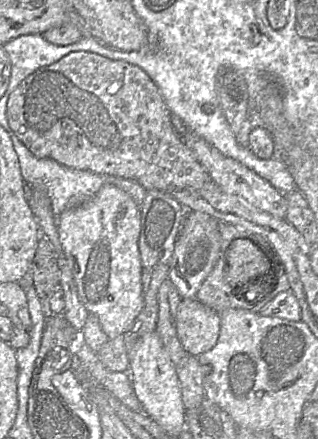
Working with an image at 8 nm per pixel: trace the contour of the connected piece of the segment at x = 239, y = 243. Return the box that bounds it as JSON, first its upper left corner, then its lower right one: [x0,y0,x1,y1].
[224,239,270,288]

